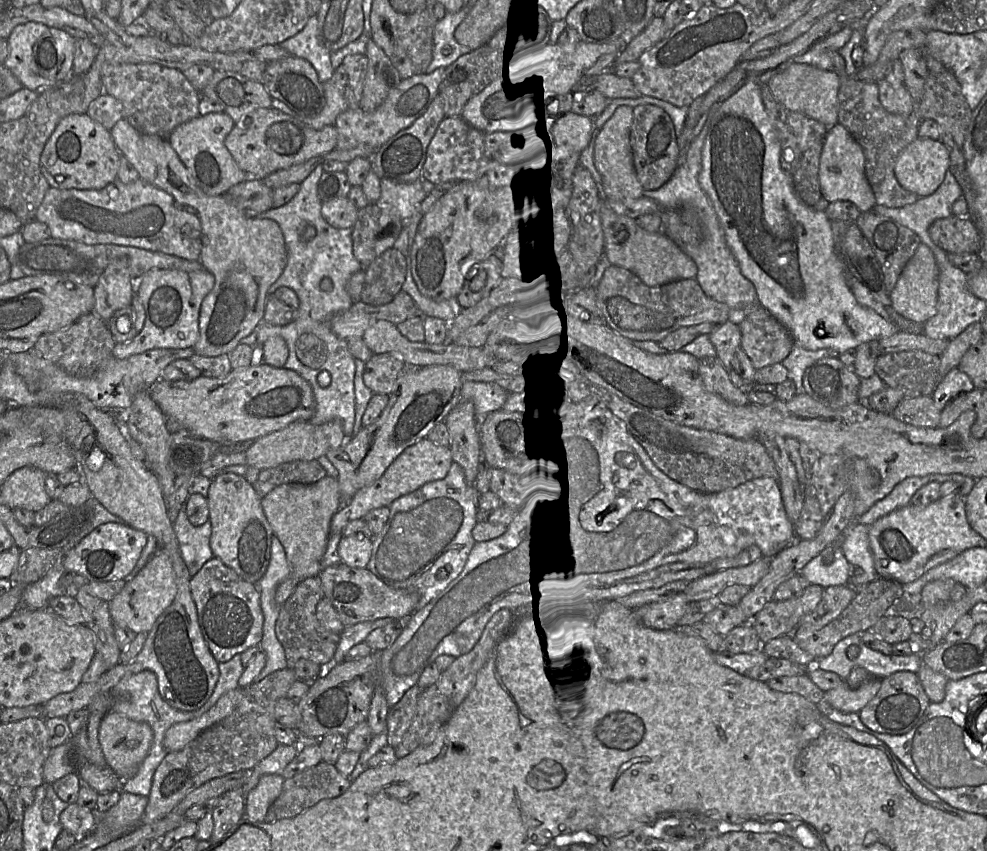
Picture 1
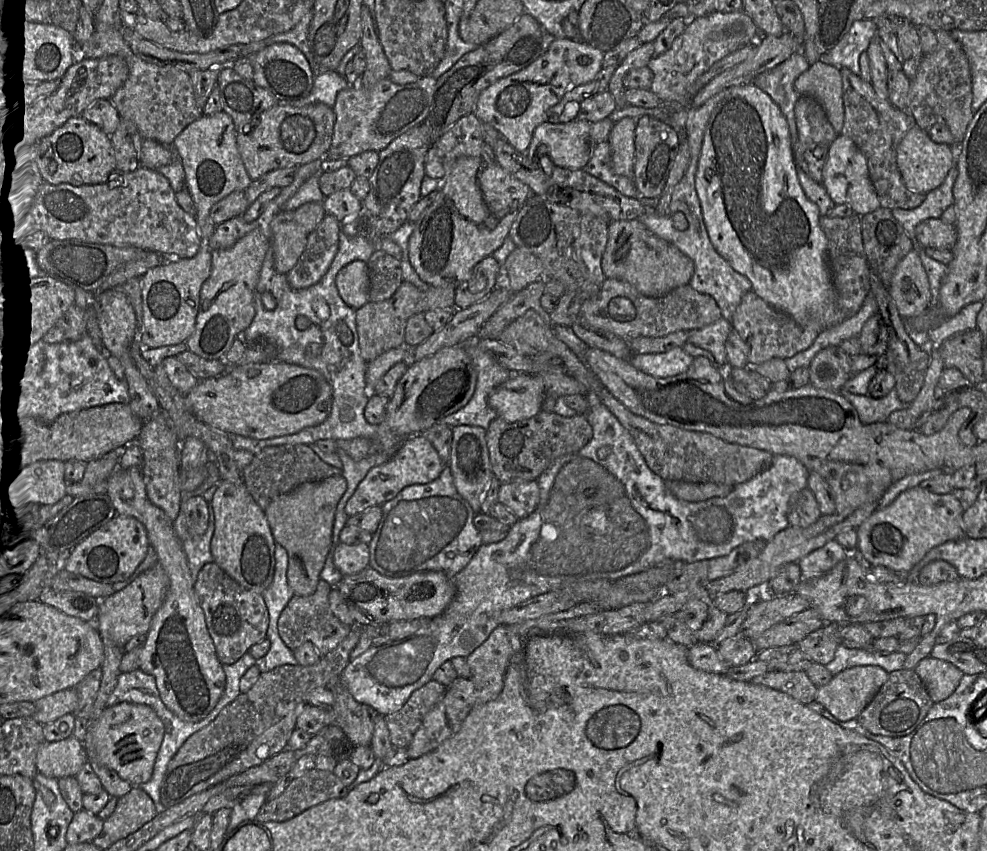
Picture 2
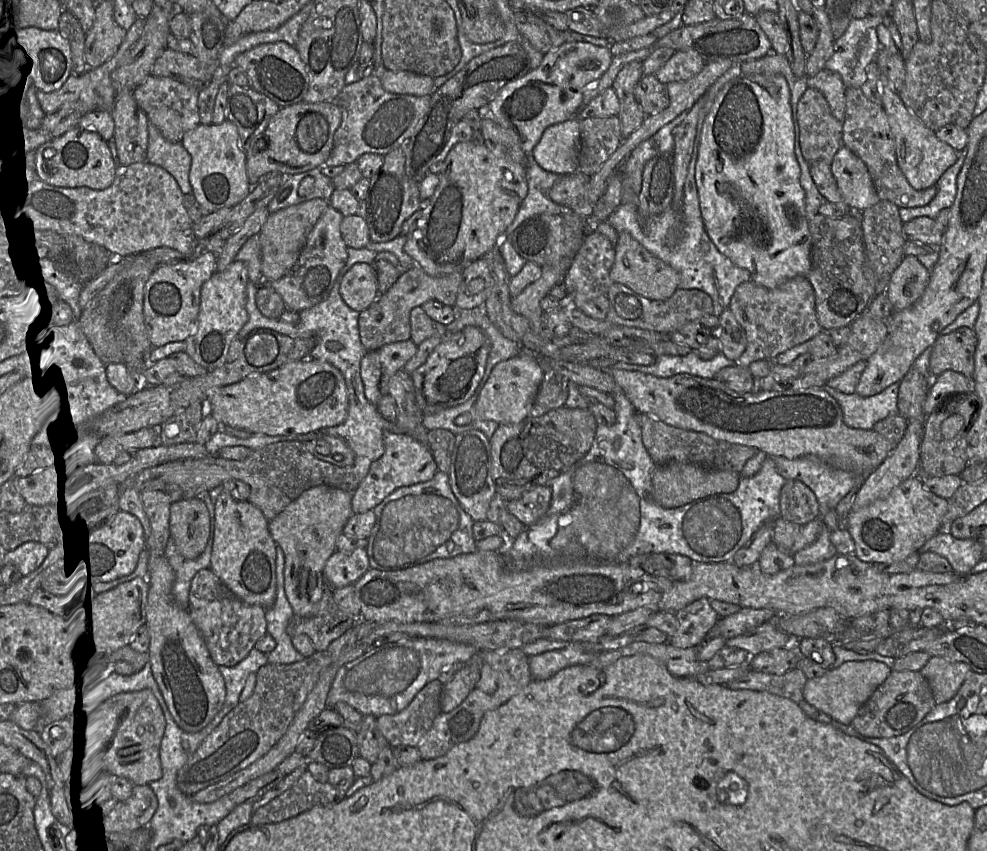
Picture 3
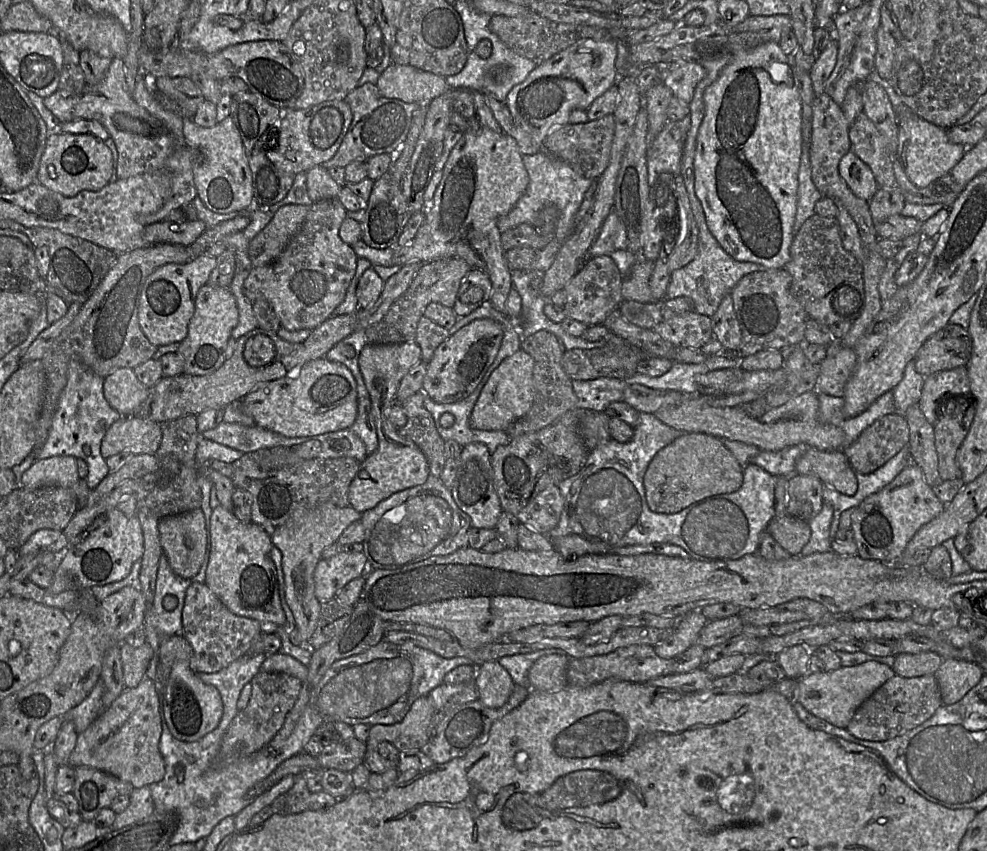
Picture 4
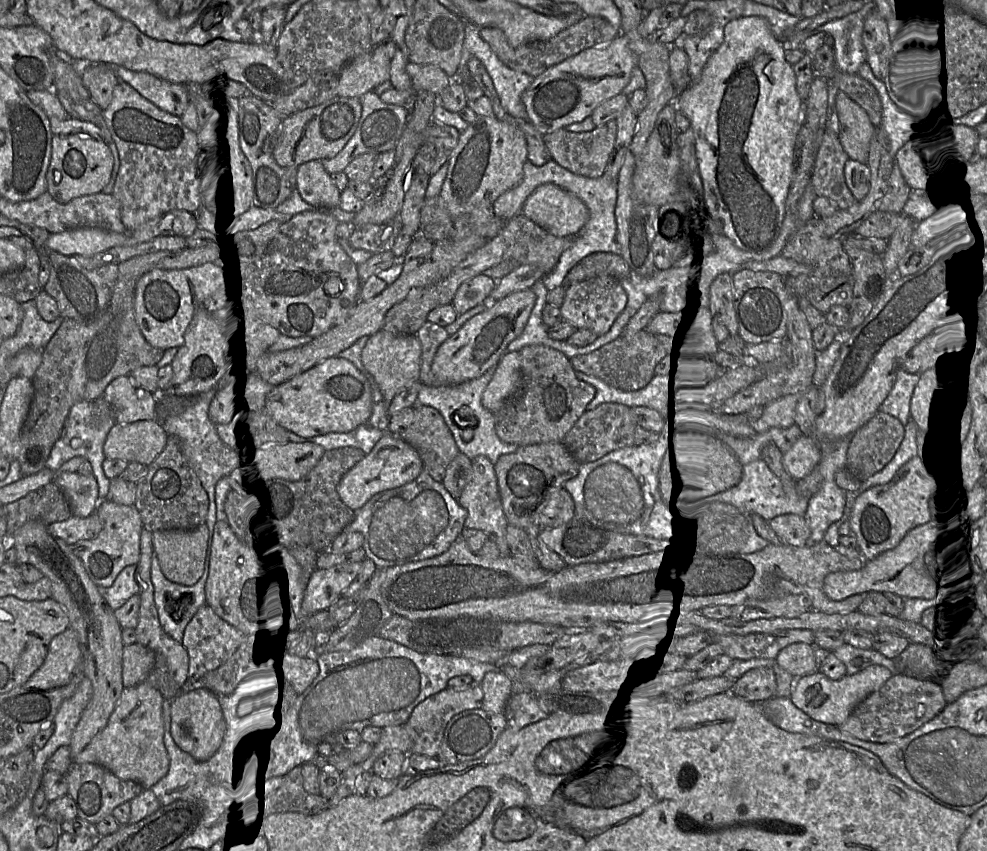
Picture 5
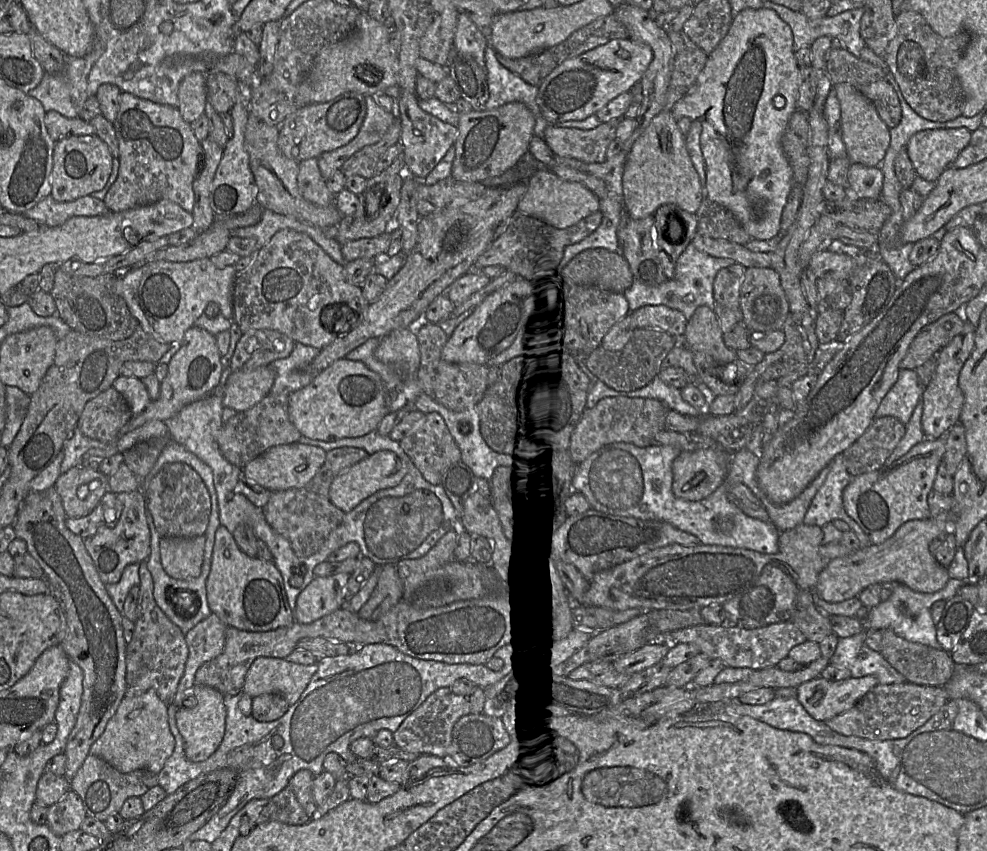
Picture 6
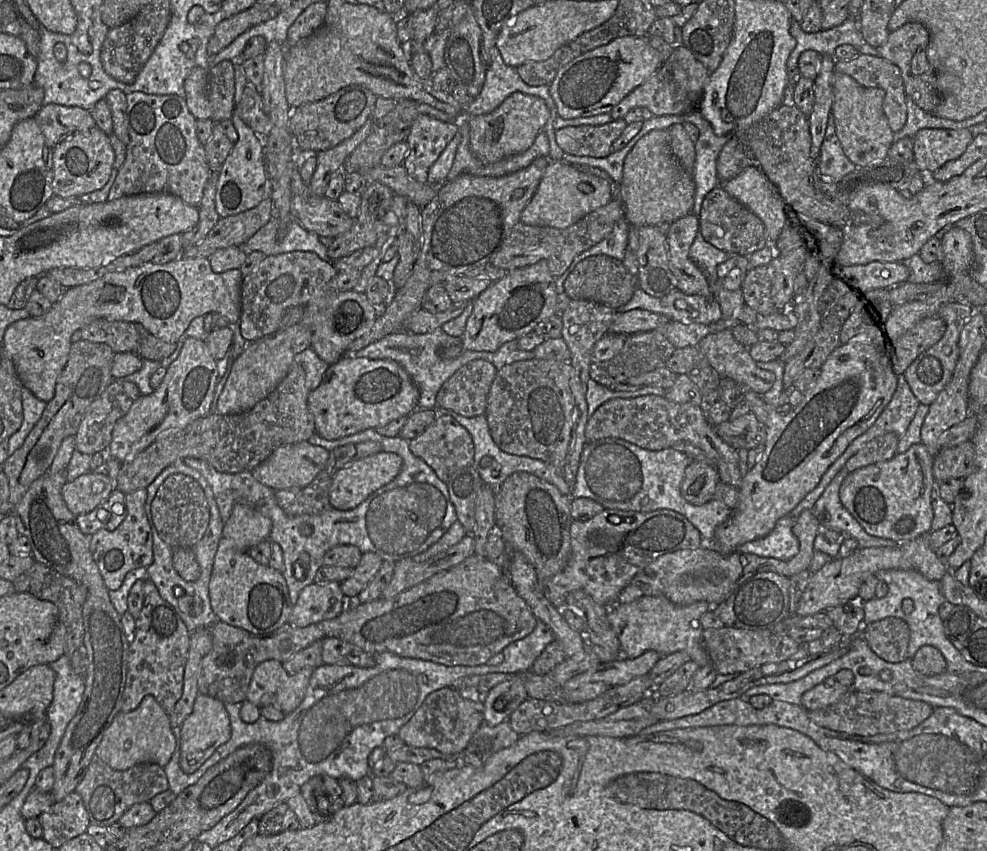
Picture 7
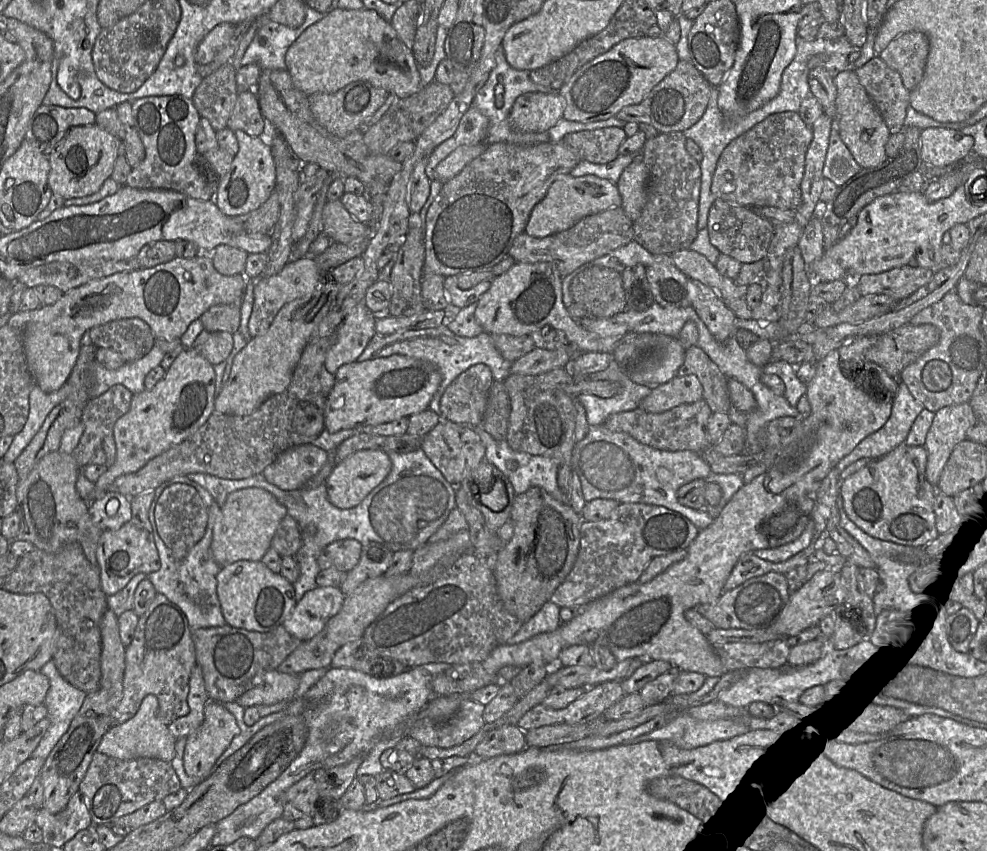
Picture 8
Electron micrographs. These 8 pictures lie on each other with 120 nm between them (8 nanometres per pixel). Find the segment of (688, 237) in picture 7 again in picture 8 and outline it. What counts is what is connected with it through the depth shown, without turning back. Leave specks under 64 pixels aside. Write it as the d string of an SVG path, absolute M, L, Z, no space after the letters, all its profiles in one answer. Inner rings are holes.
M687 280L688 297L691 306L704 322L713 337L719 342L734 335L734 322L738 318L727 307L718 293L698 280Z

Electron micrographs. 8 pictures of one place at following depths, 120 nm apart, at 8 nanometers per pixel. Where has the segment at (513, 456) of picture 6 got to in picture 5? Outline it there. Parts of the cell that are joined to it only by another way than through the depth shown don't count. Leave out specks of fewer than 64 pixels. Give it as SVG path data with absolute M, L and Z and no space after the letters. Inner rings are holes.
M497 365L492 366L479 378L470 380L455 386L426 386L423 385L418 392L417 404L421 406L428 406L436 409L450 430L458 451L460 454L467 456L471 461L478 456L487 457L492 464L495 464L500 456L508 453L513 453L518 446L505 443L500 440L496 434L494 415L482 405L482 394L495 373Z

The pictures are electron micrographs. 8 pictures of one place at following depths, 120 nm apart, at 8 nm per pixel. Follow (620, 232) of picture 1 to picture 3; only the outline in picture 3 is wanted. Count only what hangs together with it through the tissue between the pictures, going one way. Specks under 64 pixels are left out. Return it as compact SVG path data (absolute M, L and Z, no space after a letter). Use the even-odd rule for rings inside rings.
M626 232L619 233L614 250L615 260L610 271L610 278L613 282L623 284L635 293L650 300L666 300L678 289L679 273L650 253L630 234Z

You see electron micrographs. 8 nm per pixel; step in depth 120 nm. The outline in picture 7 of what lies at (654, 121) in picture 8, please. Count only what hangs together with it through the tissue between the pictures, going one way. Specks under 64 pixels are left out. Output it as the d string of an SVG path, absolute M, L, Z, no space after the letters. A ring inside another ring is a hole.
M675 45L672 54L643 84L624 97L611 111L613 120L624 119L633 109L642 108L648 116L682 115L695 110L703 96L710 73L683 45Z

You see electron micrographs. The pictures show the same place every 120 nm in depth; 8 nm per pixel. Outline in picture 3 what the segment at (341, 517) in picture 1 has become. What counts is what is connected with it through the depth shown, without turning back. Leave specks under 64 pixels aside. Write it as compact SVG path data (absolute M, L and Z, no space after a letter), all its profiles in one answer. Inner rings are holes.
M384 432L384 454L371 463L369 472L359 482L351 496L354 514L373 510L388 495L400 487L407 487L431 480L438 471L437 464L428 447L403 433Z

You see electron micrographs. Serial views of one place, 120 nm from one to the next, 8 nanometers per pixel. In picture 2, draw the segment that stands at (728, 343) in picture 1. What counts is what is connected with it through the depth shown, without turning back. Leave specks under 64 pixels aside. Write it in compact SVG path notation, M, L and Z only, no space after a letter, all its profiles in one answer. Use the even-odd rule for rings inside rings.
M723 317L701 329L690 331L688 342L709 351L715 358L715 365L727 363L725 343L733 325Z

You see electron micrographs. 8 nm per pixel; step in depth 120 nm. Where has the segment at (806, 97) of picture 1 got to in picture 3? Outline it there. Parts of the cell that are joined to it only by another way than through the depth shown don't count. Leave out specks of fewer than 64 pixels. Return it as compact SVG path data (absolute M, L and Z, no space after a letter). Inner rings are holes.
M827 68L807 78L807 87L820 91L827 100L834 117L843 121L846 110L846 87L841 76Z

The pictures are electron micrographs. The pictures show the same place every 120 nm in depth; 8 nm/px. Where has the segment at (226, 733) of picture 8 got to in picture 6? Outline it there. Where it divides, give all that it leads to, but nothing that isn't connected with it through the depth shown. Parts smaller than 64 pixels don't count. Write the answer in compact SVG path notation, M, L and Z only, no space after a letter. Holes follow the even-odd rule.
M194 685L175 715L176 725L183 737L185 755L188 760L201 762L216 751L225 734L226 716L227 709L222 693L209 686Z

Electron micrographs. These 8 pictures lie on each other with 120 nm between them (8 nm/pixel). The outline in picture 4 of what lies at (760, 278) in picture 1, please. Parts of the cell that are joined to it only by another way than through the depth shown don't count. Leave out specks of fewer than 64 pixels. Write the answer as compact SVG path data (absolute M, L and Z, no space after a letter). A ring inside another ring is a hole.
M766 42L755 48L734 54L716 81L704 92L705 114L696 138L694 158L695 193L703 207L707 226L721 247L735 260L753 262L767 269L784 268L790 260L790 247L794 239L793 226L797 212L797 190L802 156L802 100L795 78L792 57L783 53L776 42Z

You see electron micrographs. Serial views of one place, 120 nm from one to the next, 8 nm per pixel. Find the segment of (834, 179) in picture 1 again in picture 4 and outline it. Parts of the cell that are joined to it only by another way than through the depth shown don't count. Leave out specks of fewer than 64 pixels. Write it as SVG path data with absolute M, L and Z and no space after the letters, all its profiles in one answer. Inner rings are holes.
M852 150L840 160L839 172L853 193L864 200L870 201L879 190L870 167Z

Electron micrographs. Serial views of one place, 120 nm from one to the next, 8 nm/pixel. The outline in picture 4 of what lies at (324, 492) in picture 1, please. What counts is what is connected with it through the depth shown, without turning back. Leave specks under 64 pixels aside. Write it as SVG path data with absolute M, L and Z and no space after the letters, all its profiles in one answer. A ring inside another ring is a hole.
M323 503L315 507L297 506L287 521L271 535L274 546L278 547L282 553L286 600L293 613L295 625L306 642L306 646L318 625L322 605L315 596L314 570L321 560L323 550L337 542L343 531L352 523L360 521L360 518L361 514L350 505L342 508L332 503Z

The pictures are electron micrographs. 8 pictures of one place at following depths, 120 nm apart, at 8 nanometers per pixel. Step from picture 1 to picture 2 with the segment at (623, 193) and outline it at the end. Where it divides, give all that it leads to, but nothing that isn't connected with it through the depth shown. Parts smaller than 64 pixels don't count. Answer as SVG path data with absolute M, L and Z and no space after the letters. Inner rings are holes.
M624 117L615 122L609 135L611 165L618 175L634 179L635 129L637 119Z

